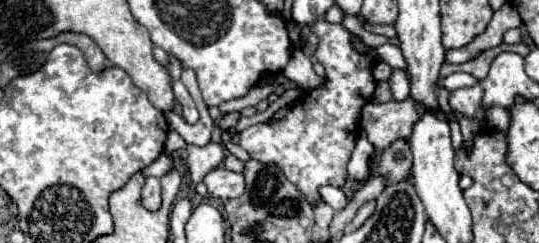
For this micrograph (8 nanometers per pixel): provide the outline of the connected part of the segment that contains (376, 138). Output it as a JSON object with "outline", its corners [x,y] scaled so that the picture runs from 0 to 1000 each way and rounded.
{"outline":[[[763,403],[748,420],[729,412],[718,428],[677,428],[677,444],[670,453],[670,519],[677,527],[681,576],[692,593],[685,658],[692,658],[692,642],[699,642],[707,609],[722,609],[729,576],[759,576],[763,527],[781,461],[785,453]]]}

